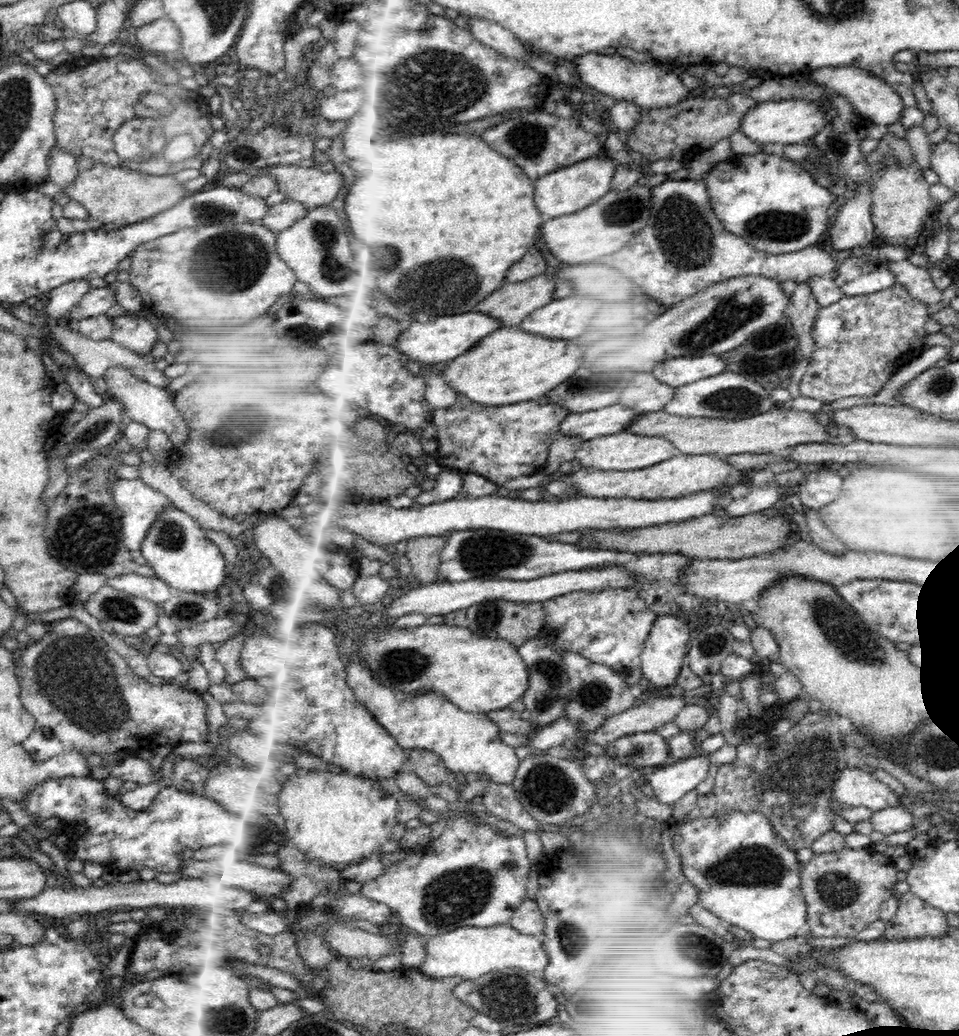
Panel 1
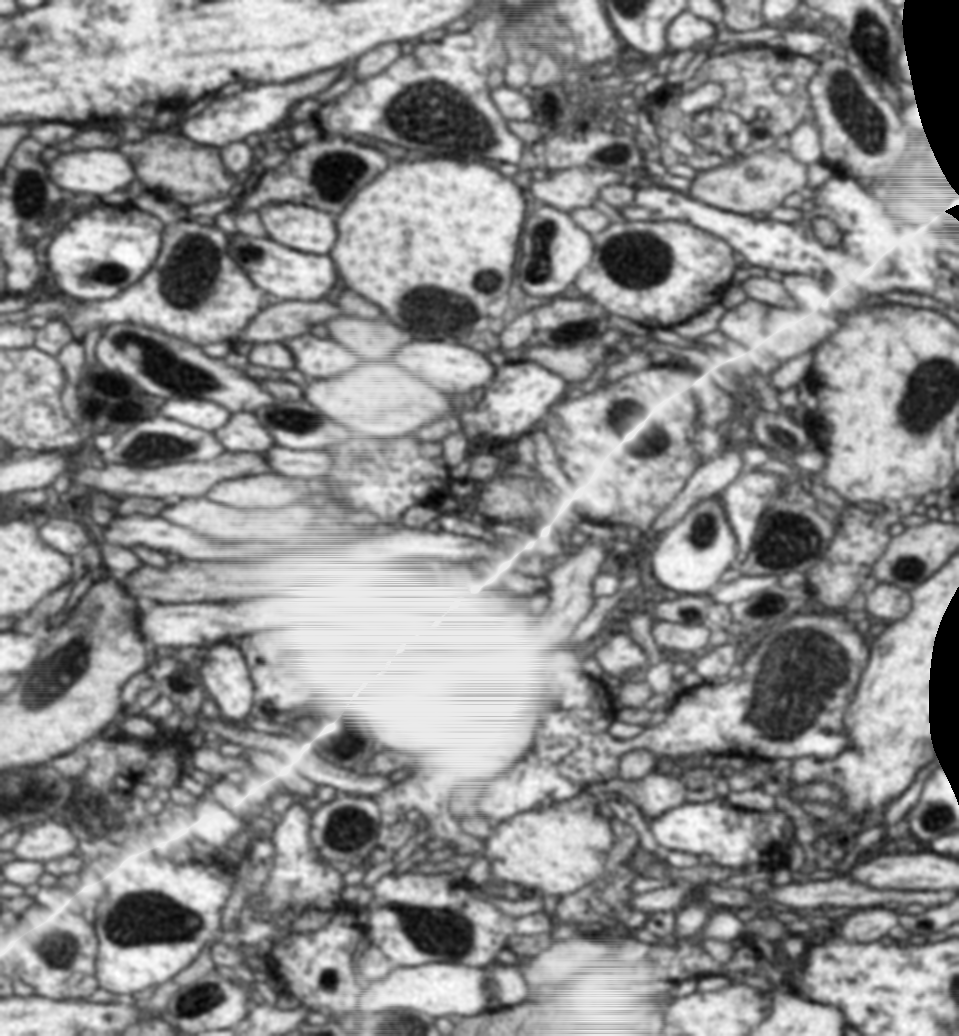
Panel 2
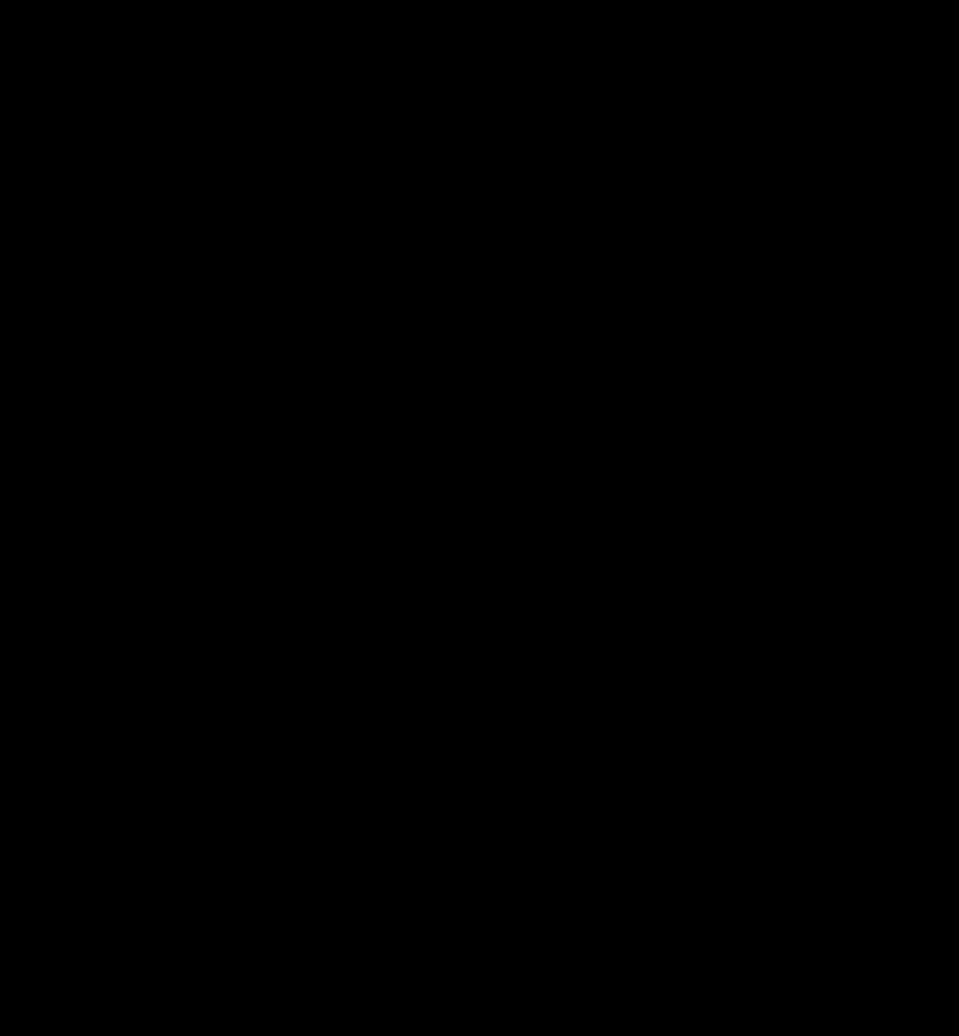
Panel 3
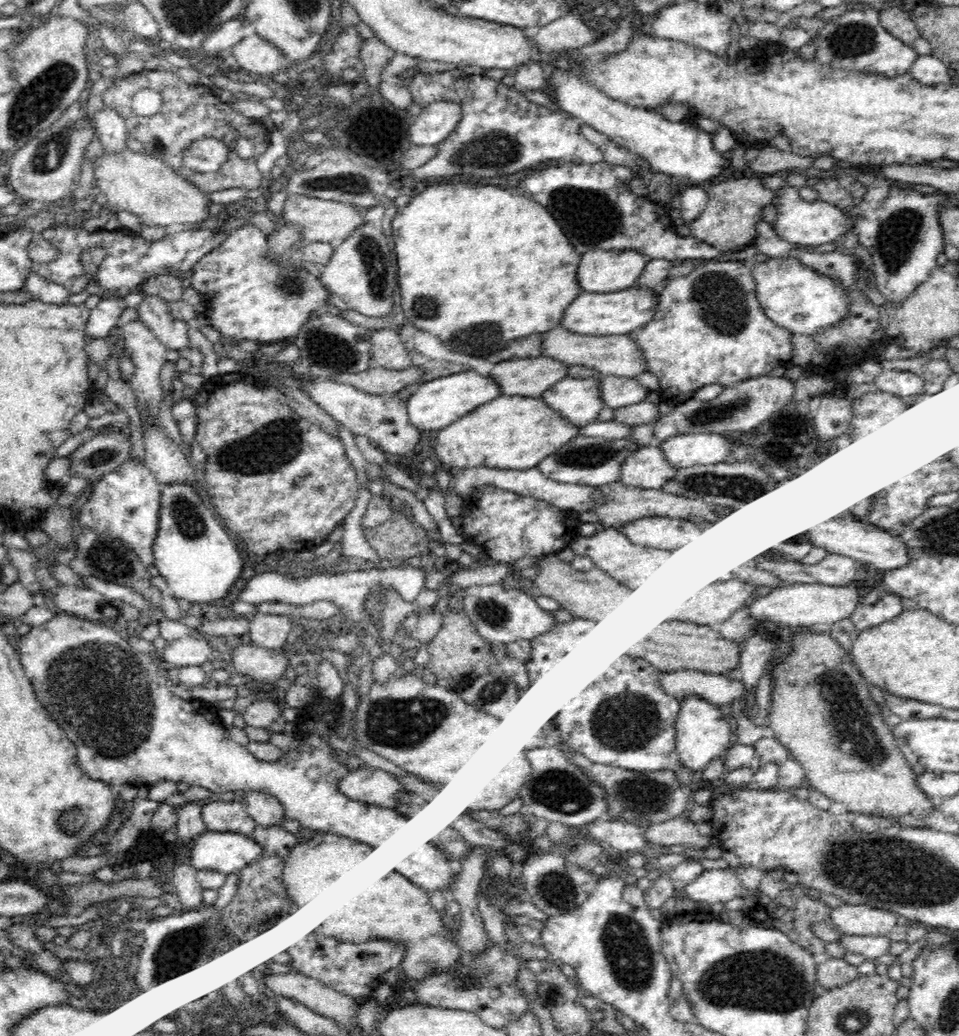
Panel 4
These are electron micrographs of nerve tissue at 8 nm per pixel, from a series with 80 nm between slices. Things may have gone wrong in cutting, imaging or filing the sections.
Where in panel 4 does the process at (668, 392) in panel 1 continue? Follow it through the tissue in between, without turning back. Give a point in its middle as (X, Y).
(648, 469)

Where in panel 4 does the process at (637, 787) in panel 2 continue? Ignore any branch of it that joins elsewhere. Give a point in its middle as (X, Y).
(220, 817)

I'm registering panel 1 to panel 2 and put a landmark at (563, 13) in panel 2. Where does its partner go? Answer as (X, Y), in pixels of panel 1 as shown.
(289, 10)

